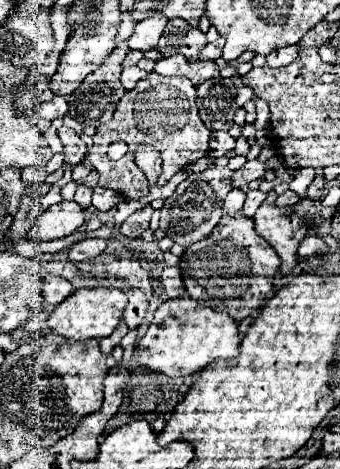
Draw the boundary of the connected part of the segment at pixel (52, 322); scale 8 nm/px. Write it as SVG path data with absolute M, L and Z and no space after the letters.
M82 288L70 294L48 318L48 328L70 340L88 340L88 338L106 338L114 332L122 320L122 312L128 304L128 298L118 288Z

